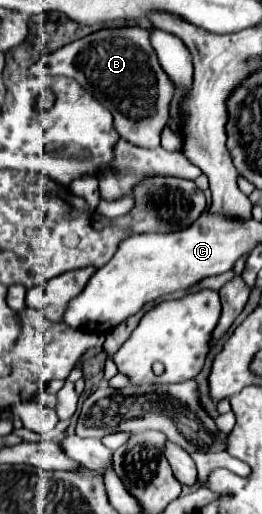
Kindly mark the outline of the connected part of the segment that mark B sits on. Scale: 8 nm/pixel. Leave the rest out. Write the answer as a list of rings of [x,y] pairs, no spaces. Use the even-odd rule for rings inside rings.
[[[138,25],[100,29],[54,53],[42,55],[40,63],[44,63],[48,75],[74,79],[82,89],[94,95],[112,113],[114,129],[122,139],[144,149],[156,149],[160,145],[160,129],[168,119],[174,85],[170,83],[170,77],[164,75],[162,67],[158,67],[146,29]]]

